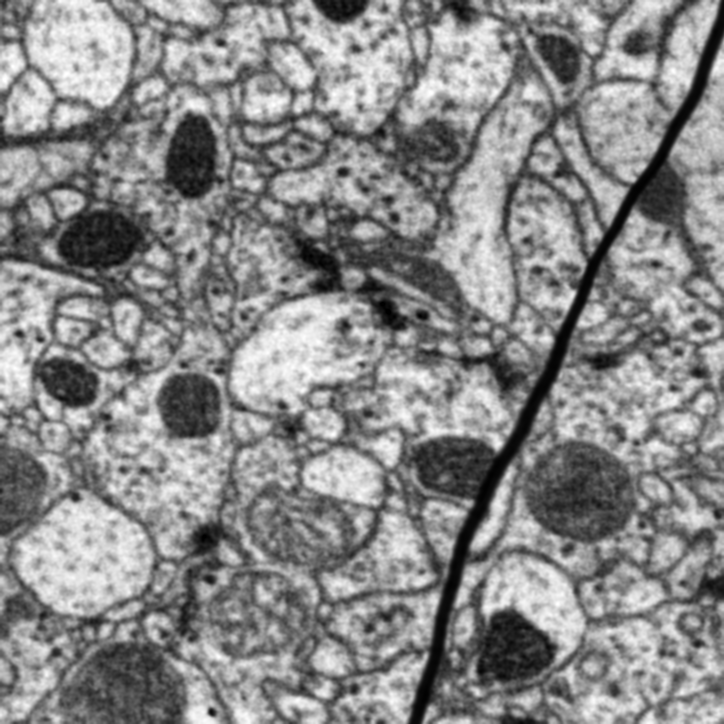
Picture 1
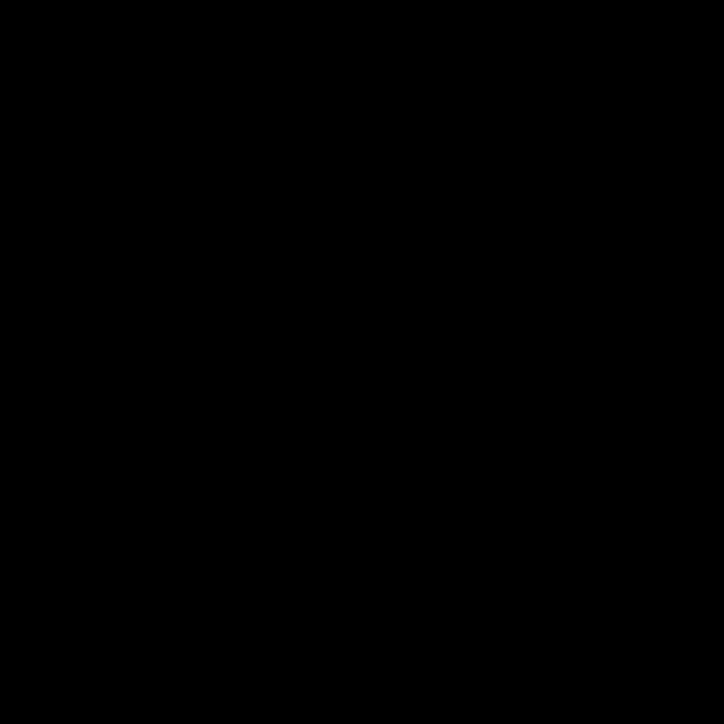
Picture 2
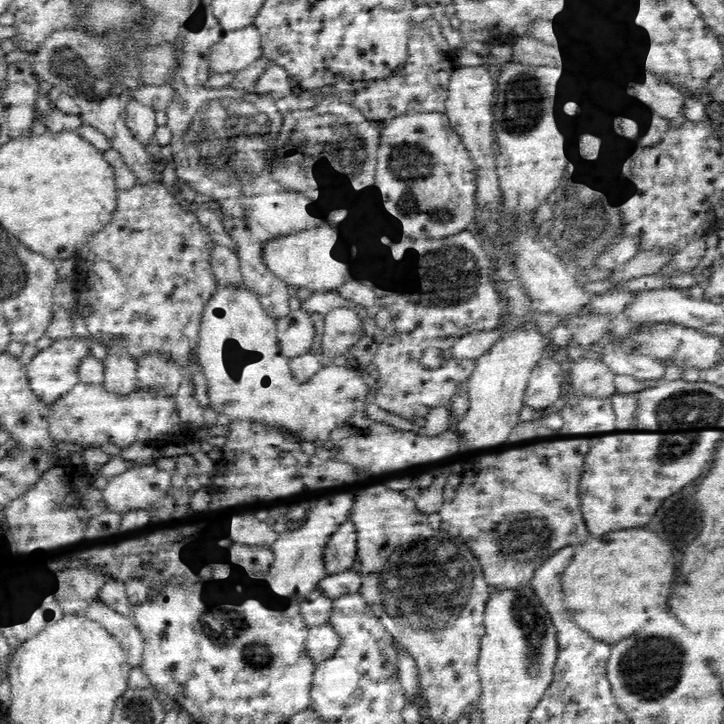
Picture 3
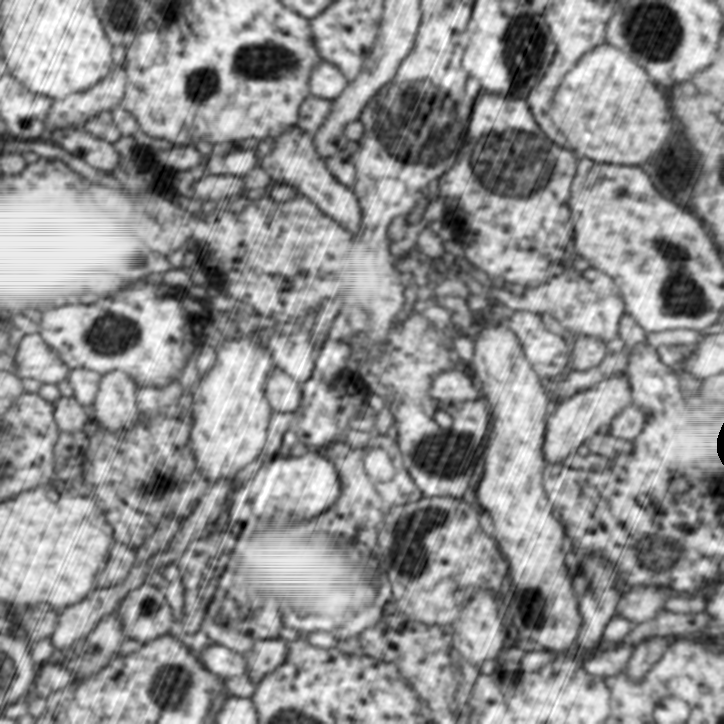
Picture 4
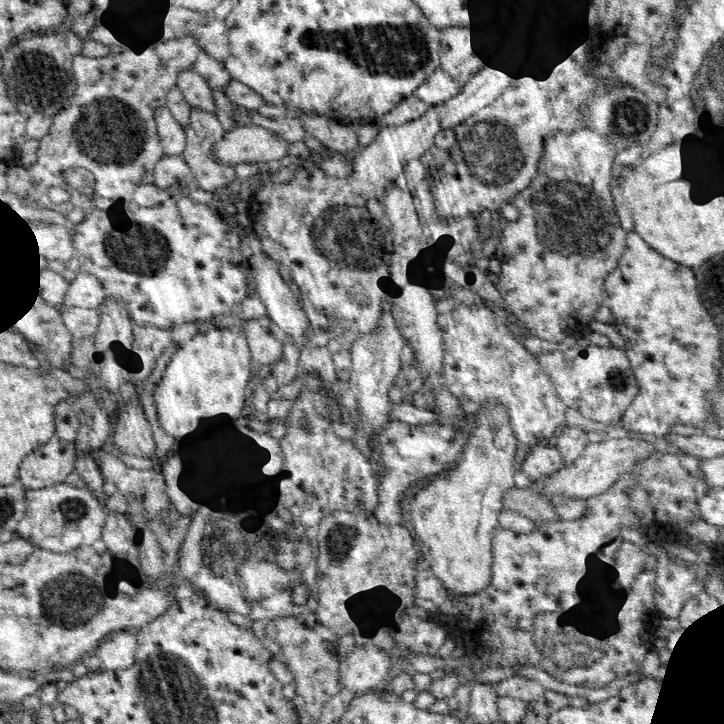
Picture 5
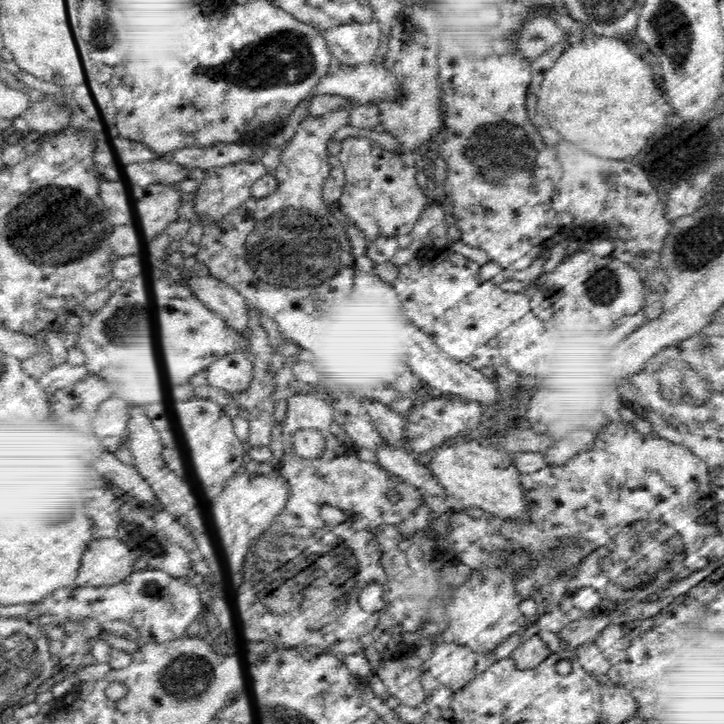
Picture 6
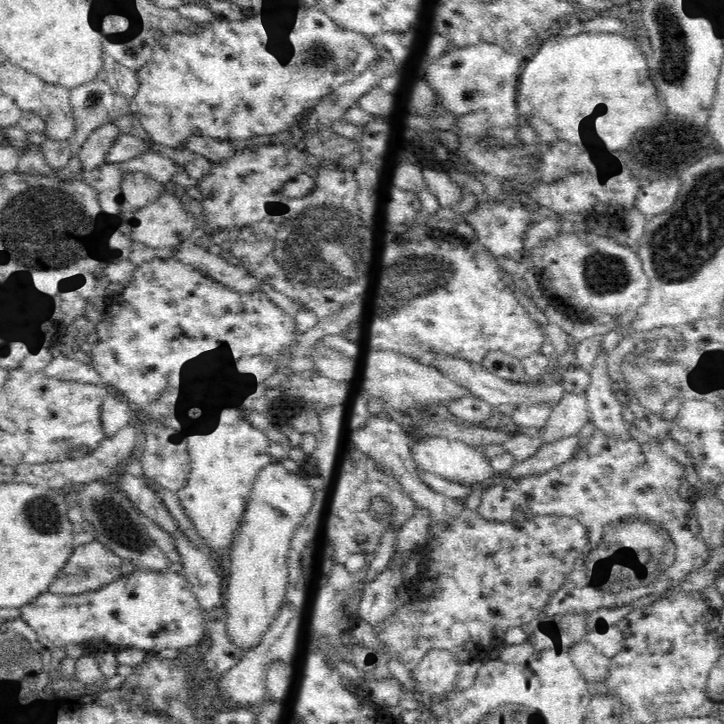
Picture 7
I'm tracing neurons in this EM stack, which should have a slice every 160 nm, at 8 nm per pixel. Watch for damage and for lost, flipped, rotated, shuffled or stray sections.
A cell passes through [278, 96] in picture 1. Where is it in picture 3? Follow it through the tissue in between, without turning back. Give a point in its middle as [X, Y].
[299, 564]

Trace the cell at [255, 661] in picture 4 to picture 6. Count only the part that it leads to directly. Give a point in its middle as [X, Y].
[175, 689]

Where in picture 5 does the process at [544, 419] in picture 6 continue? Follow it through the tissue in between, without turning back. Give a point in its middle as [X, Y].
[546, 460]

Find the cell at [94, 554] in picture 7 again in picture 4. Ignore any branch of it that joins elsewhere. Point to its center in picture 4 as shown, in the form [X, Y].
[121, 559]

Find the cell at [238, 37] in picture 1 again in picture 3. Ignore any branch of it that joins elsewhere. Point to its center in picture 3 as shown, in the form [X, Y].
[239, 660]

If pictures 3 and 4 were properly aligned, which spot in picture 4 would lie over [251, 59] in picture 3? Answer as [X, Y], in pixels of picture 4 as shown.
[263, 674]

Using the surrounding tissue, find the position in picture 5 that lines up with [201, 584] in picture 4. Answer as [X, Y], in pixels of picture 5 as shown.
[135, 515]

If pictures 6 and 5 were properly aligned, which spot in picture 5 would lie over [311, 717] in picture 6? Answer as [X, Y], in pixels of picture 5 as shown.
[207, 679]

